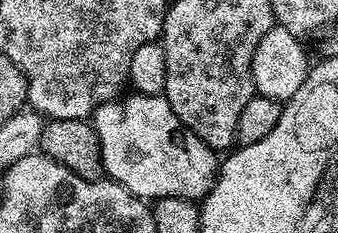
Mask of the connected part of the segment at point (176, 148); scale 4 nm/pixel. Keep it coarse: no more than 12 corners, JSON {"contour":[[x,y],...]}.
{"contour":[[165,94],[95,109],[103,172],[137,199],[201,201],[219,156]]}

